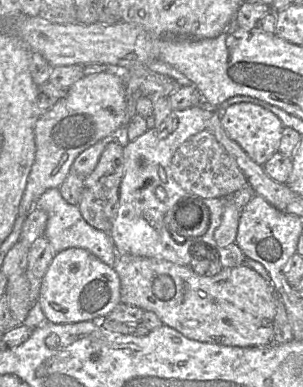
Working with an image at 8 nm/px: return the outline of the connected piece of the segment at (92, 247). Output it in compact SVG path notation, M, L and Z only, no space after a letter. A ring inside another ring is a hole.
M58 188L45 191L37 200L36 206L48 215L45 237L55 253L68 248L83 248L113 268L117 252L109 232L98 230L89 225L80 213L78 205L69 204L61 196Z

